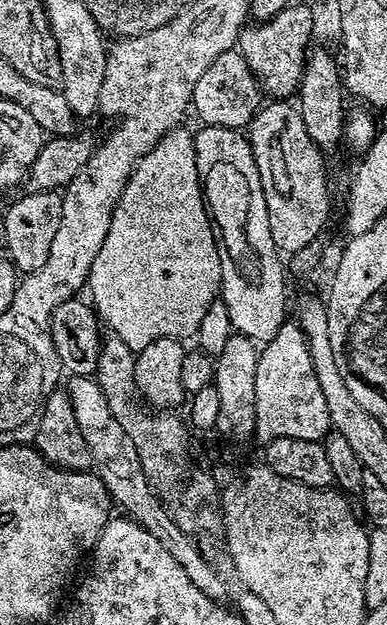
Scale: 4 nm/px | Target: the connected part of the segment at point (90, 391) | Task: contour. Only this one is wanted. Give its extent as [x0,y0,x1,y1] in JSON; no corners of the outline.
[64,375,226,603]

